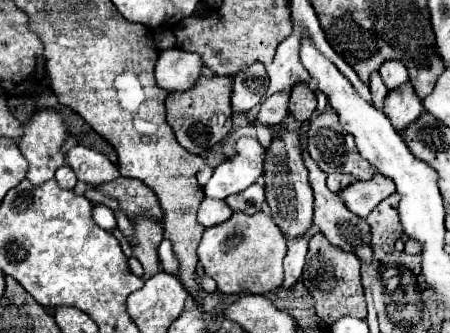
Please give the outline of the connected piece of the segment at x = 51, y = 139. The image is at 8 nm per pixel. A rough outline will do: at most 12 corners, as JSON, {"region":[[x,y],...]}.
{"region":[[37,111],[17,139],[35,185],[65,165],[57,111]]}

